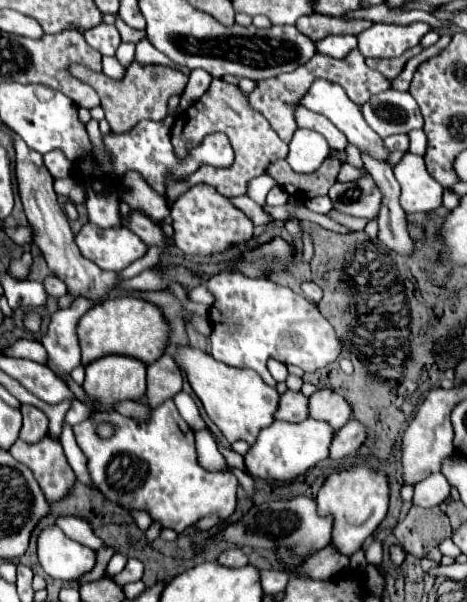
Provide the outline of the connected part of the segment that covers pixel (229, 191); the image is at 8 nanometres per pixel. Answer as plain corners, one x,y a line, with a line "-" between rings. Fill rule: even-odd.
215,78
211,82
211,88
189,108
189,112
181,114
175,118
173,132
171,132
171,144
175,148
175,154
179,150
181,156
187,156
189,148
199,144
203,136
209,136
211,132
223,132
231,140
231,148
235,148
235,164
231,168
211,168
209,164
203,164
203,168
197,168
191,176
187,176
187,184
167,184
167,200
175,202
185,190
191,186
205,182
211,184
219,194
223,196
237,196
229,198
253,224
267,224
271,218
261,210
259,204
255,204
251,198
241,196
245,194
245,184
247,180
261,176
270,164
287,156
287,144
273,132
269,122
255,110
251,110
247,102
247,94
243,94
235,84
229,84
221,78
-
261,158
261,162
259,162

